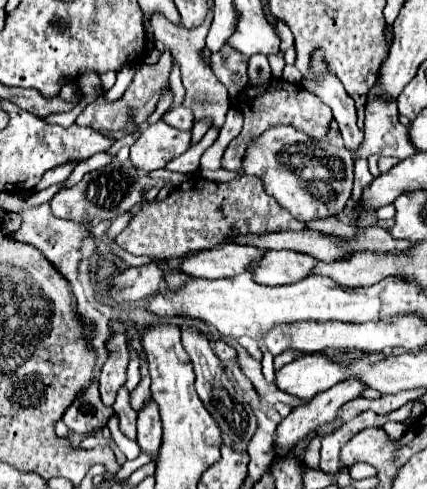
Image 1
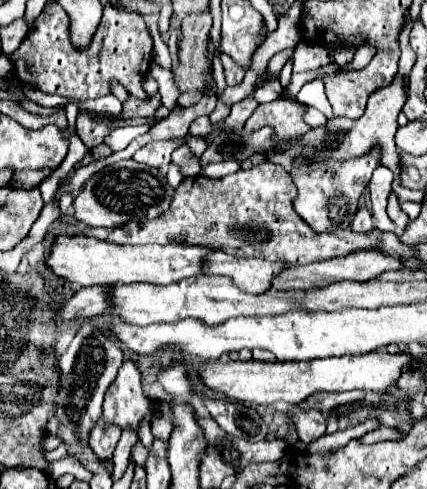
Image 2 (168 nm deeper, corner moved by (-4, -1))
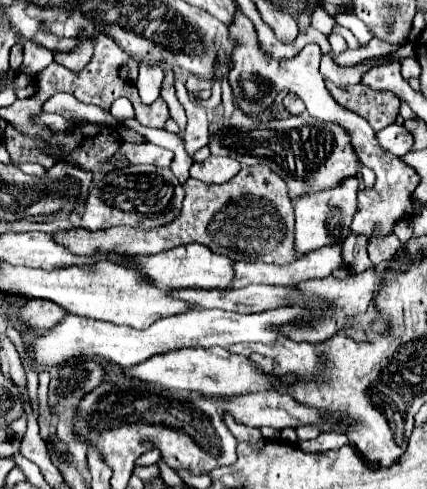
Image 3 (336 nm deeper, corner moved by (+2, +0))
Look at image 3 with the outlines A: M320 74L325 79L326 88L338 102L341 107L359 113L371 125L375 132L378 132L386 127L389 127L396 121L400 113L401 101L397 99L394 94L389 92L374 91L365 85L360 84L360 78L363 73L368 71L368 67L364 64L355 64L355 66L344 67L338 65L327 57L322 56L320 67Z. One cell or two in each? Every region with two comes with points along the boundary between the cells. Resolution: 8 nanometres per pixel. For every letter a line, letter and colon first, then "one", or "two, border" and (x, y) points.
A: two, border (325, 80), (329, 79), (338, 85), (359, 84)

